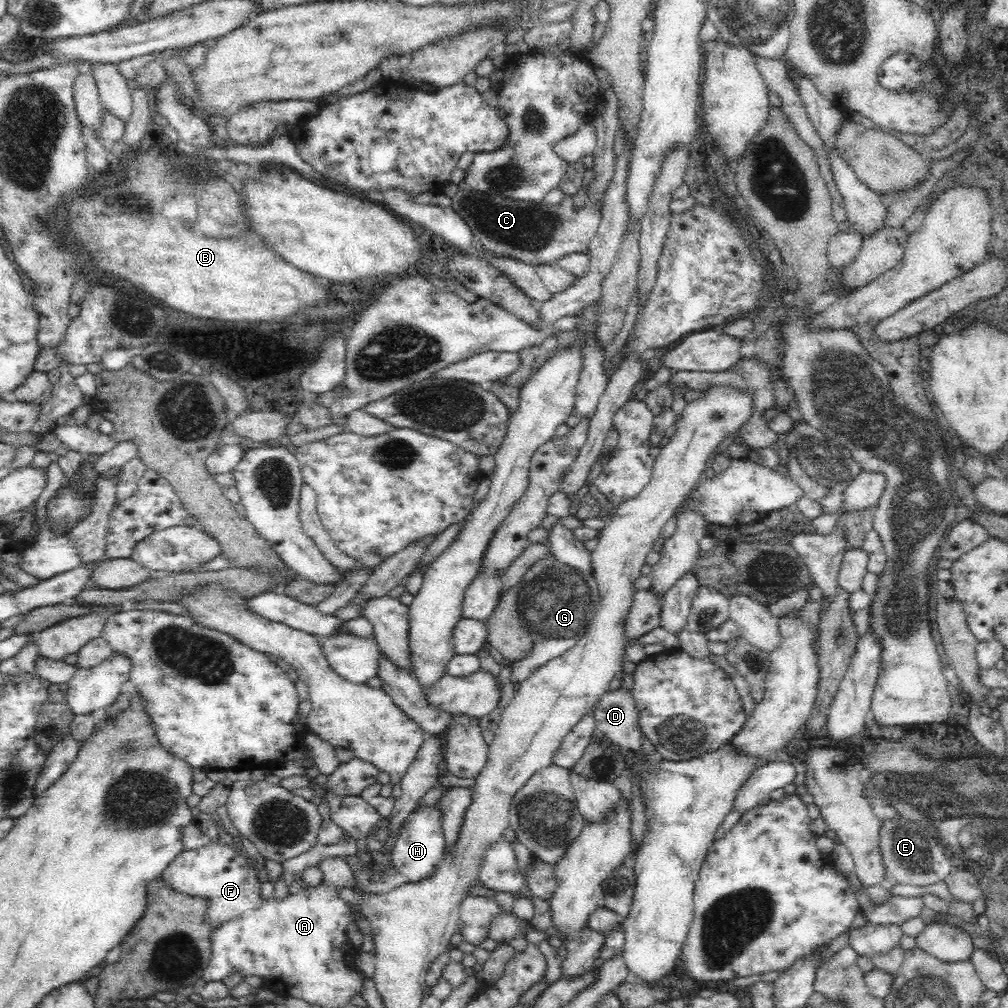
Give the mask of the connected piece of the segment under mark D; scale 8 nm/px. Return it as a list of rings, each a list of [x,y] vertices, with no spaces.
[[[622,687],[610,689],[600,697],[592,712],[595,718],[595,729],[603,734],[610,743],[631,753],[640,753],[642,750],[643,732],[639,727],[639,714],[631,692]]]

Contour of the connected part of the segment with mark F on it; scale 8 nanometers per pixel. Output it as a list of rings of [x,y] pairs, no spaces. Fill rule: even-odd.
[[[212,841],[212,844],[196,850],[184,849],[171,860],[161,875],[160,880],[173,892],[210,900],[211,907],[206,914],[210,930],[262,904],[262,884],[255,870],[243,856],[219,841]]]

